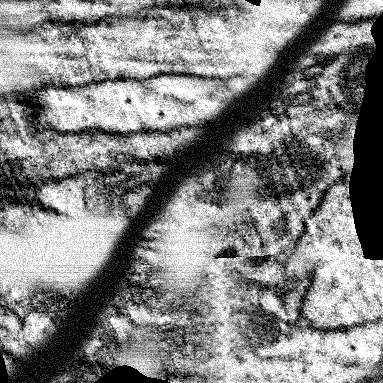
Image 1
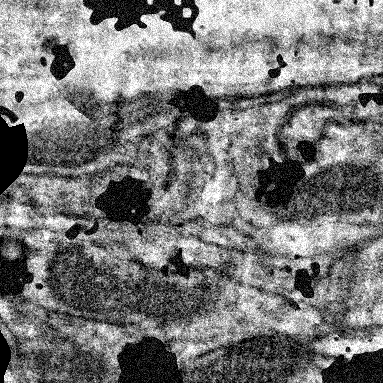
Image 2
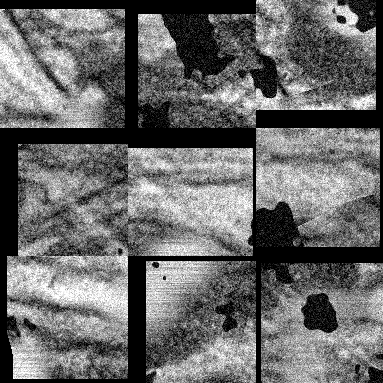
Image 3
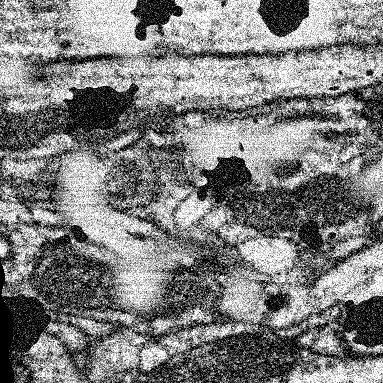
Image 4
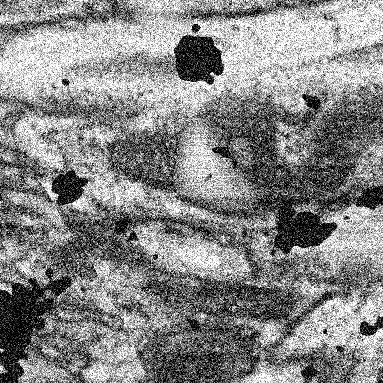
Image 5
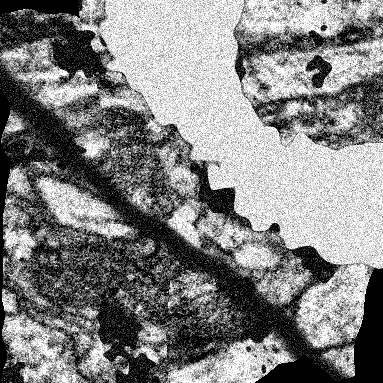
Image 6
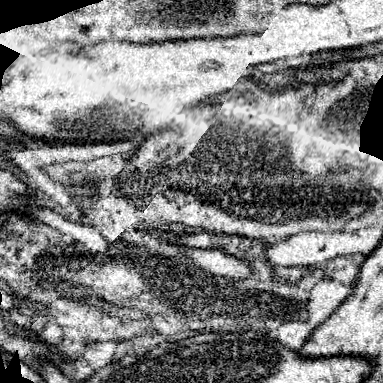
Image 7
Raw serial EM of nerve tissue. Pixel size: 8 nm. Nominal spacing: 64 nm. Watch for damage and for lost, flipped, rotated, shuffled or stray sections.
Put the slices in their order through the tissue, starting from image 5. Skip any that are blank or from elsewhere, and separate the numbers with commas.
5, 7, 3, 1, 6, 4, 2

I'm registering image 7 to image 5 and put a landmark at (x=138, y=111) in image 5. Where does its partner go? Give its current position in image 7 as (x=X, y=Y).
(x=140, y=145)

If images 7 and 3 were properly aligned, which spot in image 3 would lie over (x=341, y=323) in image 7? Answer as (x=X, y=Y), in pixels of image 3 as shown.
(x=45, y=90)

